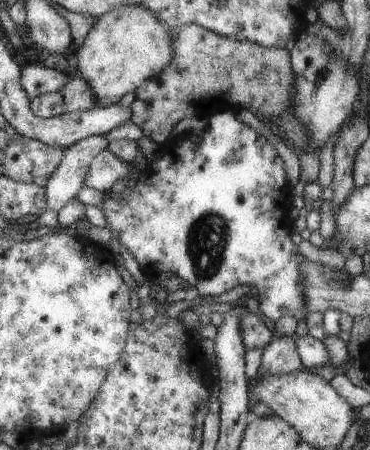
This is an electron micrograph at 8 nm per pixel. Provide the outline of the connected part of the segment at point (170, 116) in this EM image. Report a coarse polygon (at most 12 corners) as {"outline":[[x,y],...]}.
{"outline":[[196,24],[137,88],[158,145],[185,117],[250,110],[297,148],[291,53]]}

